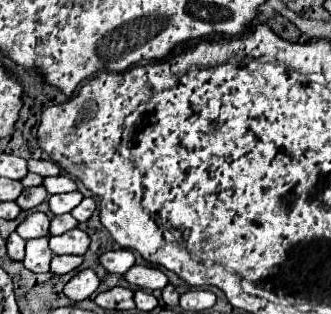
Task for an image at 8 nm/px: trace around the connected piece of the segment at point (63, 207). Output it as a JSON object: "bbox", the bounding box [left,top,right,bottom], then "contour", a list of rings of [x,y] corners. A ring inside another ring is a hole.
{"bbox":[49,191,83,215],"contour":[[[79,191],[59,193],[59,195],[51,195],[49,197],[49,207],[51,207],[51,211],[55,215],[61,215],[61,213],[69,213],[81,199],[83,199],[83,195]]]}

